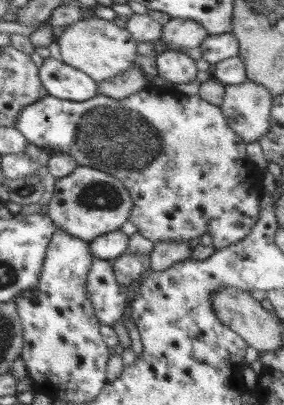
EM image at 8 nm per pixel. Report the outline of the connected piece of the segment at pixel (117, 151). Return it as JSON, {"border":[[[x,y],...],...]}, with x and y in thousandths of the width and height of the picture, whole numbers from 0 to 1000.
{"border":[[[535,210],[504,217],[482,230],[451,235],[433,244],[398,244],[356,232],[342,232],[320,244],[275,249],[243,249],[225,244],[201,244],[183,235],[165,232],[158,240],[134,244],[123,254],[85,264],[63,294],[56,296],[56,314],[102,356],[148,363],[144,368],[173,373],[176,378],[218,378],[250,383],[254,393],[275,407],[292,407],[324,415],[345,415],[349,422],[377,425],[384,432],[401,432],[451,469],[468,494],[472,509],[465,523],[451,536],[461,543],[482,570],[535,595],[542,602],[556,595],[665,595],[669,590],[704,588],[718,575],[736,575],[750,590],[750,605],[764,615],[785,615],[806,605],[820,605],[849,595],[884,570],[884,563],[908,548],[919,519],[919,469],[940,447],[923,440],[923,425],[873,395],[866,378],[866,358],[856,341],[835,333],[827,323],[806,314],[775,262],[750,259],[718,244],[708,244],[694,232],[662,237],[637,230],[602,230],[592,220],[567,215],[542,215]]]}

